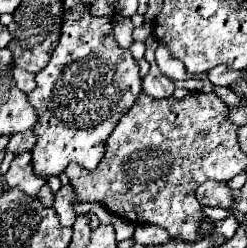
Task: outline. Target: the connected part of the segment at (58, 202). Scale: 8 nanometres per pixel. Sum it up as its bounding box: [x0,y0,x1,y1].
[53,185,77,227]

